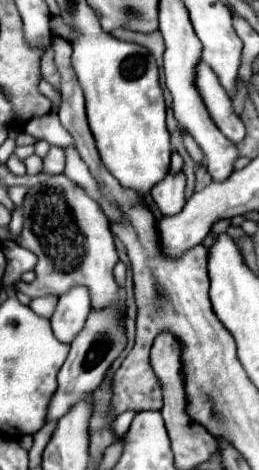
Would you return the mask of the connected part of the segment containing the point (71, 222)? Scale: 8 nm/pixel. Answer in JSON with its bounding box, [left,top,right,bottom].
[16,174,118,308]

